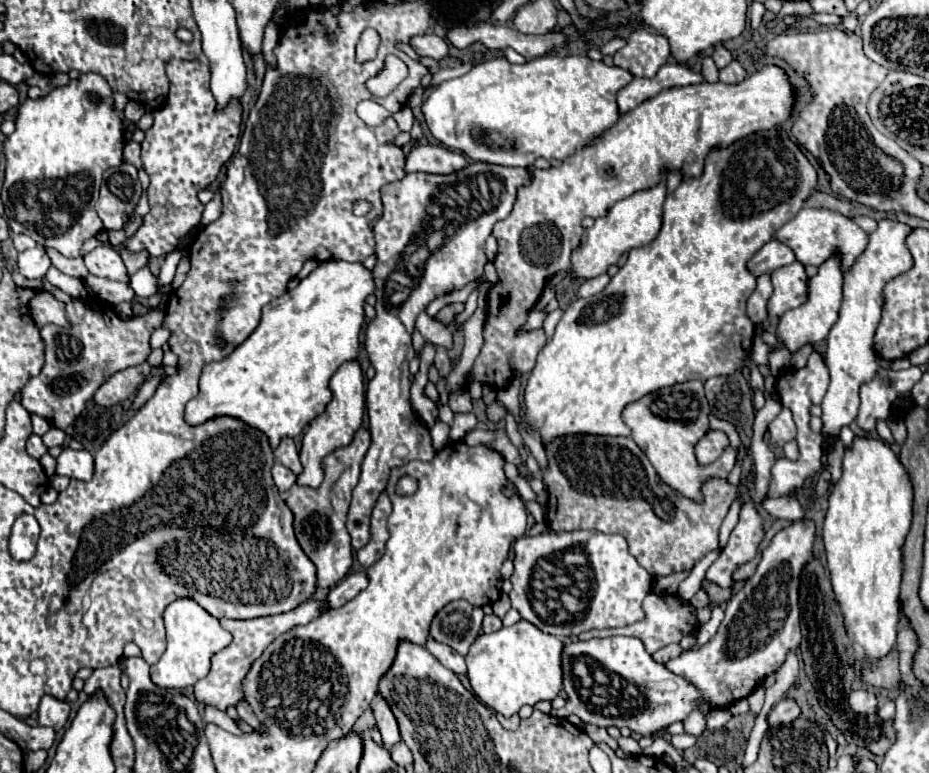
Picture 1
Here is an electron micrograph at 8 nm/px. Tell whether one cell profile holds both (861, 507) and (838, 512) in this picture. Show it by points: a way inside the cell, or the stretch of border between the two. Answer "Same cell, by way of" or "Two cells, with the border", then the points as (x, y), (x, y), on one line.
Same cell, by way of (849, 516)

